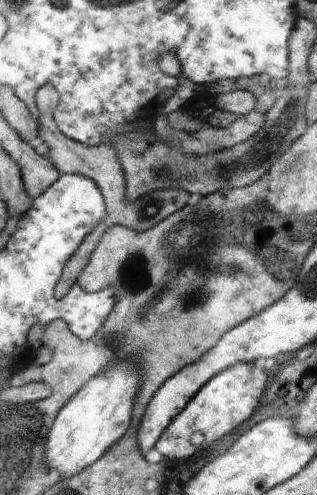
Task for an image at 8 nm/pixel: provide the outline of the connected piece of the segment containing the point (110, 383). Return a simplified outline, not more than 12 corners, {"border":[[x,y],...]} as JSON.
{"border":[[118,364],[52,423],[47,467],[70,479],[130,430],[138,384]]}

